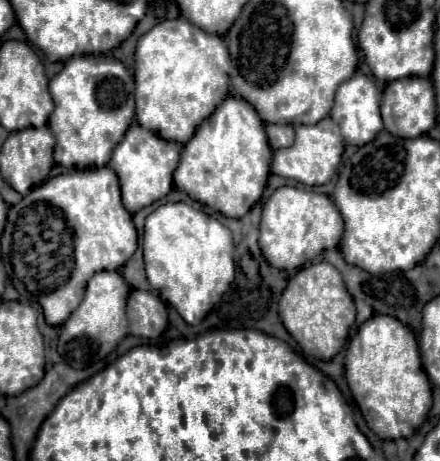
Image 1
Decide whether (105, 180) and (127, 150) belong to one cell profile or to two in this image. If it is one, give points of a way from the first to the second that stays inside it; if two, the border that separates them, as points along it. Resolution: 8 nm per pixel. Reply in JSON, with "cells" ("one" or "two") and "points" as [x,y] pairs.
{"cells":"two","points":[[108,164],[115,171],[115,174],[118,176],[119,184],[121,187],[121,198],[123,206],[132,214]]}

